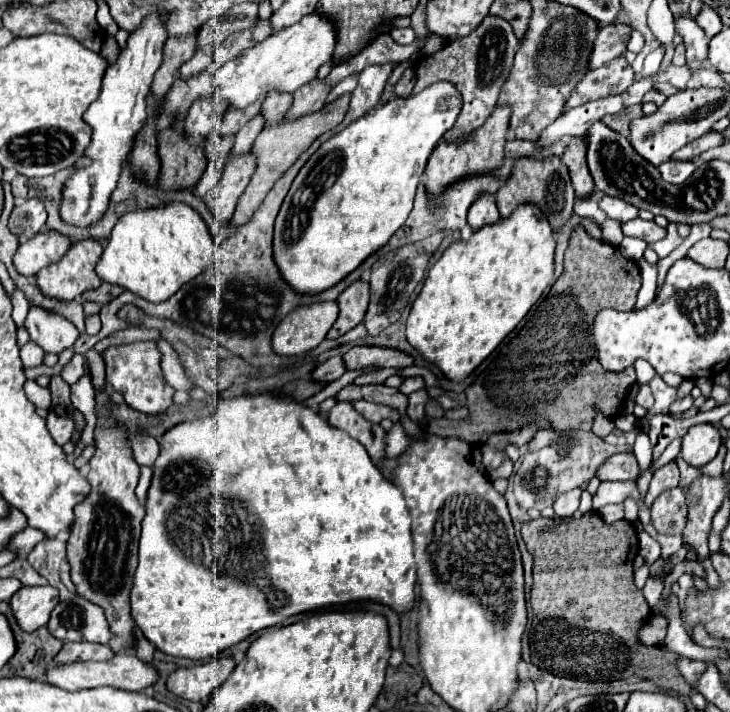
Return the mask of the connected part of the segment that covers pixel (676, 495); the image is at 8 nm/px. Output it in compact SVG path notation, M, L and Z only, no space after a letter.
M680 488L662 492L652 504L652 524L664 534L682 534L686 526L686 498Z

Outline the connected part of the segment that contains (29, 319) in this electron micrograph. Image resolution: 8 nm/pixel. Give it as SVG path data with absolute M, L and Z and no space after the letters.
M30 308L26 316L26 330L30 340L34 340L44 352L60 354L66 348L72 348L78 340L78 330L72 322L58 314L48 314L42 308Z

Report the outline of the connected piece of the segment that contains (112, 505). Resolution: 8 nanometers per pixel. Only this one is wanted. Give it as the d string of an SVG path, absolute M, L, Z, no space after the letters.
M106 392L96 396L96 414L98 414L98 424L94 430L96 454L90 458L90 472L88 472L88 482L92 488L90 488L90 494L86 496L86 500L82 504L78 504L74 510L76 522L72 524L72 530L70 530L68 562L72 566L72 582L78 590L78 594L82 594L92 604L98 604L100 608L104 608L104 614L106 614L110 630L112 630L112 638L110 638L108 646L110 646L110 650L114 650L118 654L122 648L134 646L134 642L136 642L136 636L134 636L136 624L130 616L128 596L132 590L132 578L134 578L134 570L138 564L140 522L142 522L146 510L134 494L134 488L136 488L138 476L140 476L140 466L132 458L132 448L126 440L126 428L118 426L116 420L108 418L108 404L110 404L110 400L108 400Z

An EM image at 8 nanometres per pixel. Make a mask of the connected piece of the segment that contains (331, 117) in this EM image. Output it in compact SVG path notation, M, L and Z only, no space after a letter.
M350 94L338 98L334 104L322 108L322 110L316 112L316 114L298 118L298 120L294 120L294 122L288 122L288 124L278 122L276 126L268 126L268 128L264 128L264 130L258 134L258 138L256 138L256 142L254 142L254 146L252 146L252 156L256 158L256 170L254 170L254 174L252 174L252 180L250 180L248 188L244 190L242 198L238 200L236 212L234 212L232 220L230 220L232 226L242 226L242 224L246 224L246 222L254 216L254 212L258 210L258 206L262 204L262 200L266 198L266 194L272 190L274 182L300 158L300 154L306 152L306 150L310 148L310 144L312 144L318 136L322 136L324 132L334 130L334 128L344 120L344 114L346 114L346 110L348 110L348 104L350 104Z

